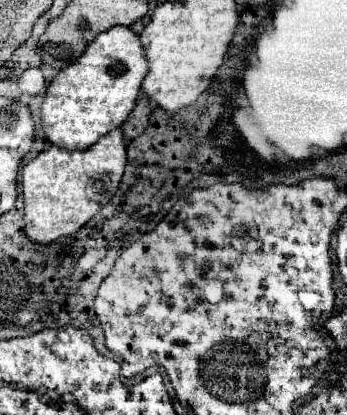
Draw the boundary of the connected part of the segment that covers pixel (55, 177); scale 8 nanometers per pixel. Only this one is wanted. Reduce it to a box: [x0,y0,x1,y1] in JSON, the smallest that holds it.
[21,130,127,244]

